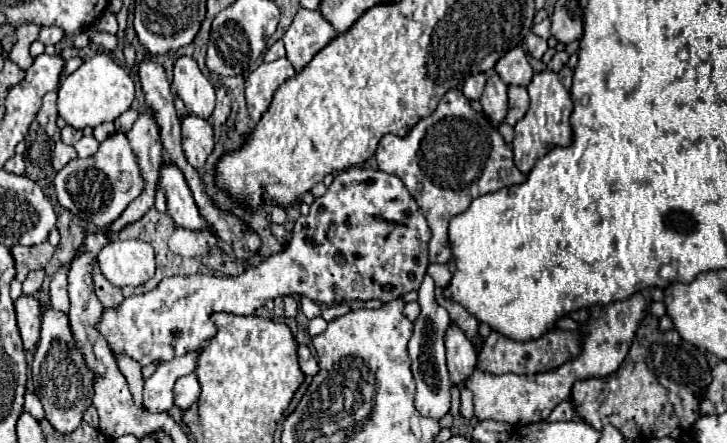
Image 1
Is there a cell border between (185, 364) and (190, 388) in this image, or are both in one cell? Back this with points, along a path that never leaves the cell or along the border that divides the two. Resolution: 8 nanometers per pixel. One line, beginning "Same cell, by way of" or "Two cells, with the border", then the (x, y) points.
Two cells, with the border (175, 405), (174, 387), (176, 381), (178, 381), (178, 379), (184, 378), (186, 375), (191, 375), (192, 373), (195, 373)

